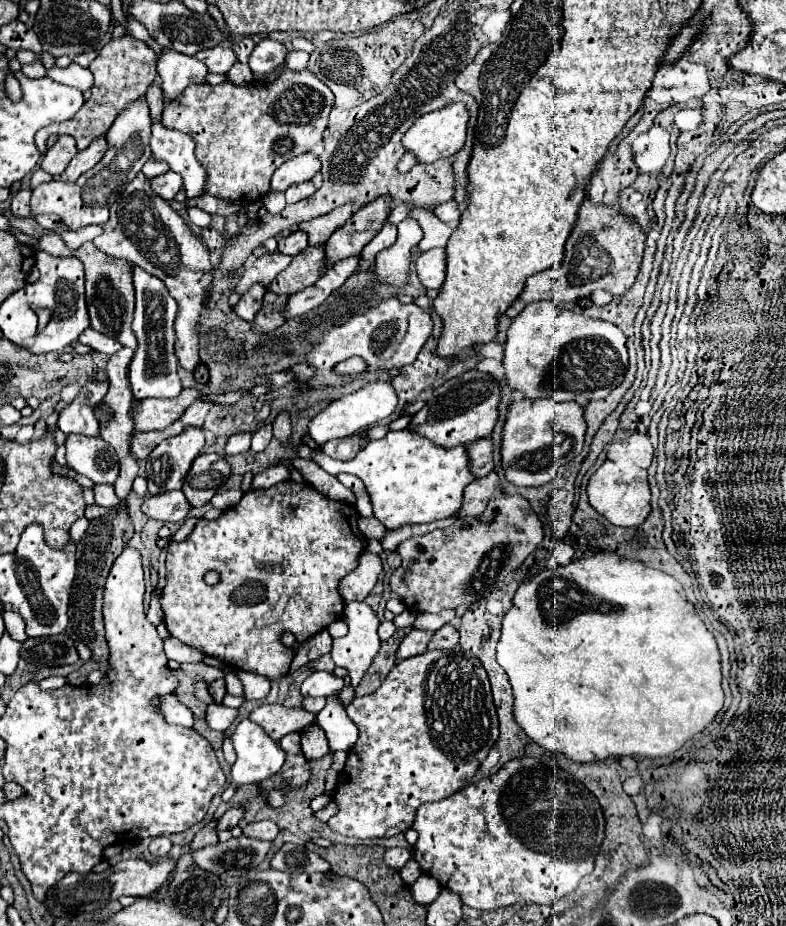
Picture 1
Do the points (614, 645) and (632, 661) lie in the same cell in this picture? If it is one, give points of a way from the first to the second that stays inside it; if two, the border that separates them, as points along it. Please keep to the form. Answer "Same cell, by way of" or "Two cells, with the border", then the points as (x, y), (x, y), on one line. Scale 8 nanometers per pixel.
Same cell, by way of (626, 649)

